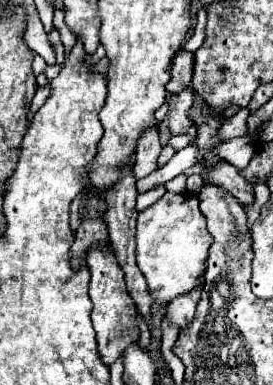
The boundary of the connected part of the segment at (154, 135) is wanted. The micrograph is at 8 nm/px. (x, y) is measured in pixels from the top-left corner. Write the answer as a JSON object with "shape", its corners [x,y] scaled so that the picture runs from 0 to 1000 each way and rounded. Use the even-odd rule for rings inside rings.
{"shape":[[[549,330],[535,335],[513,356],[505,356],[505,377],[498,377],[498,423],[491,423],[491,444],[498,444],[498,465],[520,465],[535,455],[549,455],[571,439],[571,413],[586,403],[586,366],[579,366],[579,335]]]}

